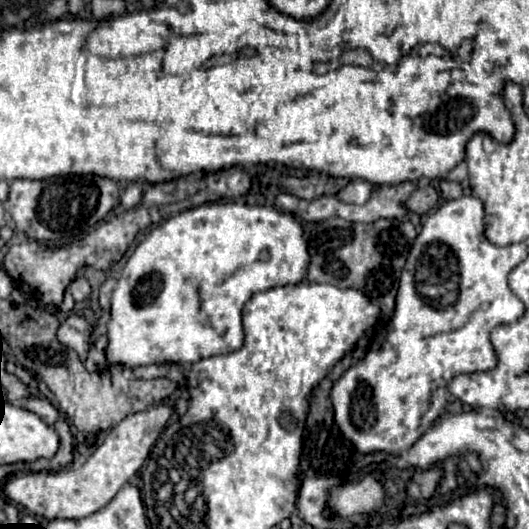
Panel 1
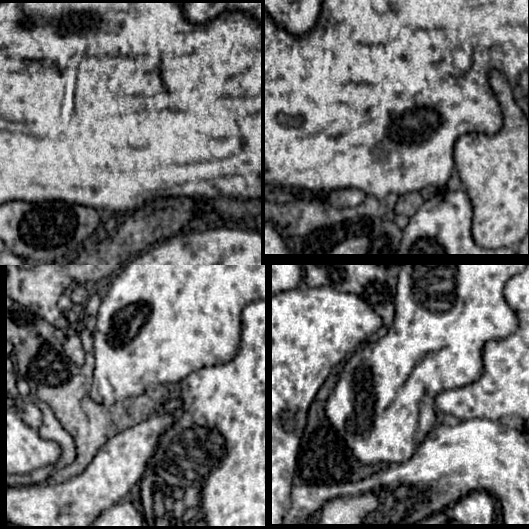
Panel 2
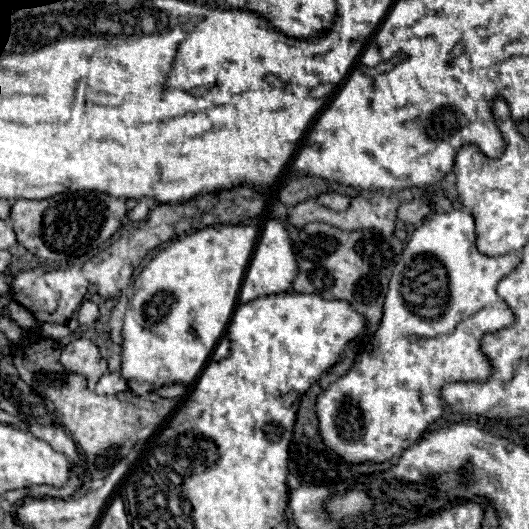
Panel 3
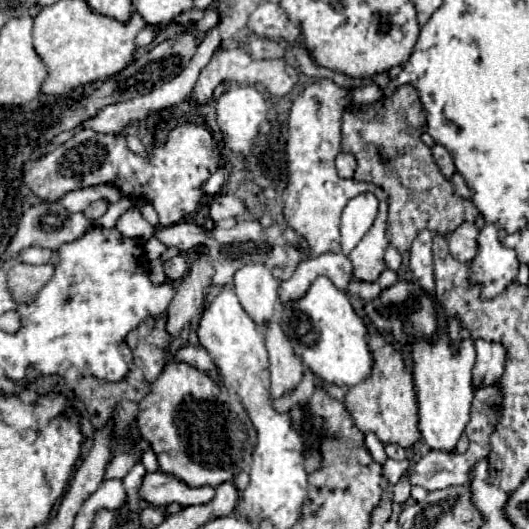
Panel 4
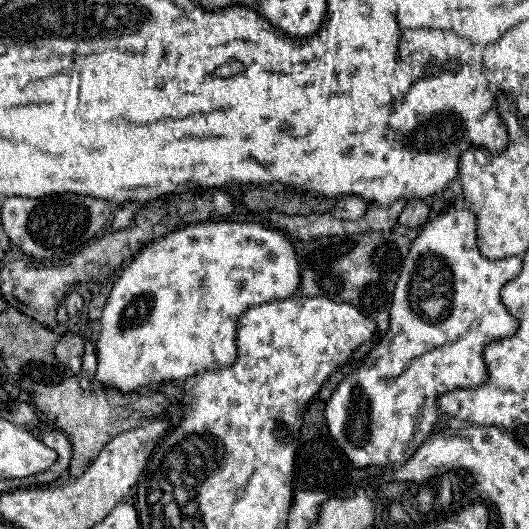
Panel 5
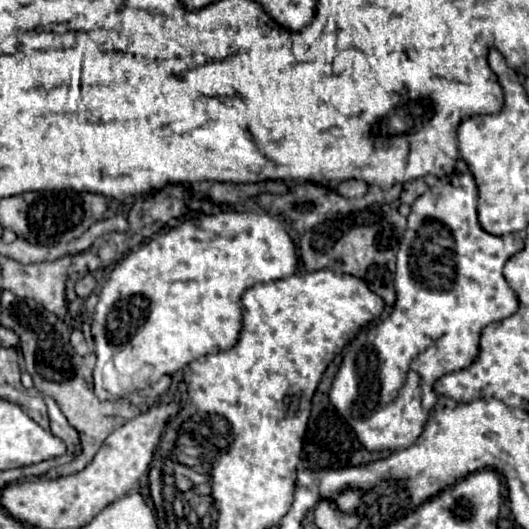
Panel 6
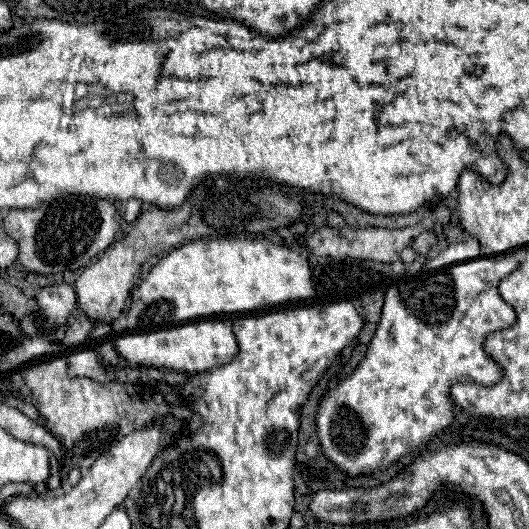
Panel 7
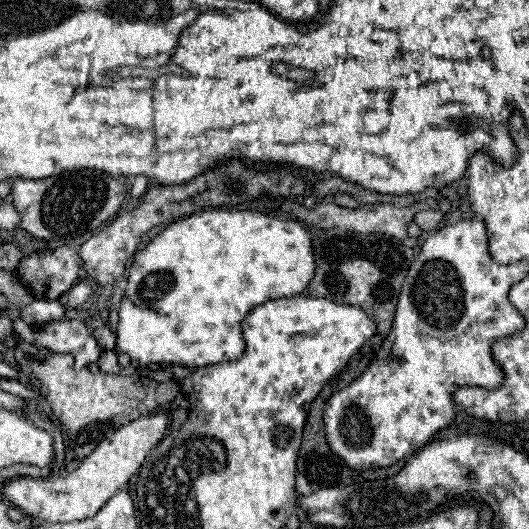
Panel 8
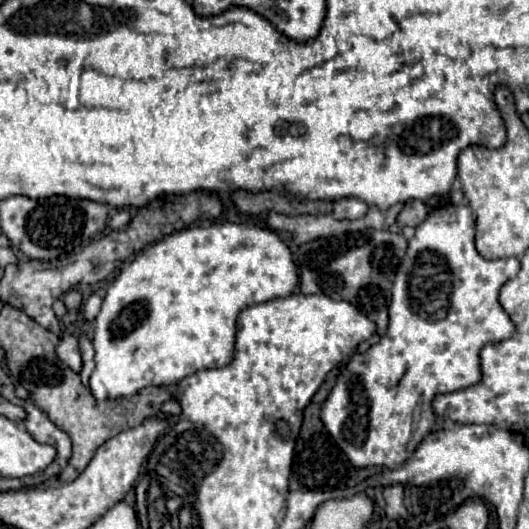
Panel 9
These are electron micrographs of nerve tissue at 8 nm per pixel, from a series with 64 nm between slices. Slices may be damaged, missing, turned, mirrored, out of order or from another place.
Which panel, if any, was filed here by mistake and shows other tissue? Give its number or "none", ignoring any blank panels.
4

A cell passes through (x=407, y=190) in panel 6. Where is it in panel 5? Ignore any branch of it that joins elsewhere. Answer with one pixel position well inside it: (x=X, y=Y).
(x=417, y=213)

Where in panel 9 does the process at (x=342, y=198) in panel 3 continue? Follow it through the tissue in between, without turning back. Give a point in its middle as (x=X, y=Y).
(x=344, y=209)

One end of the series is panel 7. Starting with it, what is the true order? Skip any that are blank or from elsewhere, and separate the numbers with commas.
7, 8, 3, 1, 5, 9, 2, 6

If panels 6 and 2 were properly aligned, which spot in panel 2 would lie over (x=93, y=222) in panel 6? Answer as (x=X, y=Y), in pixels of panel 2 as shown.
(x=82, y=236)

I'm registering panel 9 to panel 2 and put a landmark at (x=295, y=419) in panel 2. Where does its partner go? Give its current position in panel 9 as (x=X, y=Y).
(x=288, y=424)

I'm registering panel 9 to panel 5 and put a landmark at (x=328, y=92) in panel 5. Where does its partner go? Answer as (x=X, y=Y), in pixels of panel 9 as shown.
(x=328, y=92)

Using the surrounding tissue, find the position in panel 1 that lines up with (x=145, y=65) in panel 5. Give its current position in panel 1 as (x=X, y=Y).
(x=151, y=49)

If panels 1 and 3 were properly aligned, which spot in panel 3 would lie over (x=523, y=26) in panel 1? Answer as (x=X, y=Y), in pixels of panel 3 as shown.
(x=508, y=35)

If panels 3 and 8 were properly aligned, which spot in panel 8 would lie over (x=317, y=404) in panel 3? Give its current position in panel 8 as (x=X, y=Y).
(x=325, y=406)

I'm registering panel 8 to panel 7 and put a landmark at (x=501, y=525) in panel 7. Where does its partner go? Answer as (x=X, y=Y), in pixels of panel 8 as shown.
(x=503, y=523)

